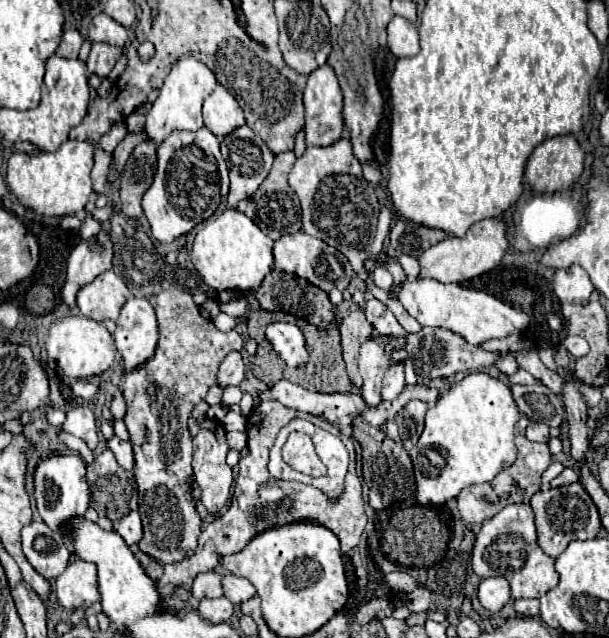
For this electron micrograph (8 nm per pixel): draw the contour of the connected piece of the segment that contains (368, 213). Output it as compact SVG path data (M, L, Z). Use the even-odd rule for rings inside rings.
M342 138L328 148L314 148L314 146L306 148L306 152L296 160L288 182L302 206L302 230L342 252L350 260L354 272L366 284L368 292L392 310L400 326L406 332L418 332L422 326L402 308L400 302L386 296L386 290L378 288L370 274L364 272L364 260L368 258L370 244L374 242L380 206L372 184L362 176L360 162L352 154L350 140Z

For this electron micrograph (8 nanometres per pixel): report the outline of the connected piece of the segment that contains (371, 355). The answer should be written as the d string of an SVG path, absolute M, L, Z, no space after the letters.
M374 334L366 344L362 344L358 362L360 362L360 374L364 378L362 400L368 406L376 406L382 400L380 386L382 386L384 372L388 368L388 354L384 354L384 344L380 336Z

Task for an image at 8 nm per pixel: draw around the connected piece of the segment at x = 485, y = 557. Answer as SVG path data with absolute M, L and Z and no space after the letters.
M508 504L496 516L486 520L476 534L476 542L470 554L470 564L476 576L492 578L504 576L510 582L512 598L540 598L544 592L558 584L558 572L554 570L554 558L546 556L536 544L534 512L528 504Z

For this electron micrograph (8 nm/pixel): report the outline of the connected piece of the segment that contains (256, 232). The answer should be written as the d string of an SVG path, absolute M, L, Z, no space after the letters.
M228 208L198 230L192 244L192 264L202 280L214 290L252 290L272 272L272 240L242 212Z

